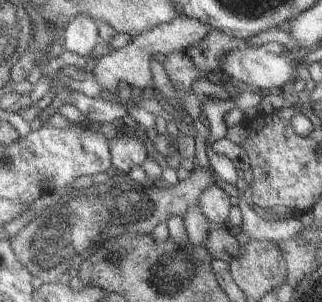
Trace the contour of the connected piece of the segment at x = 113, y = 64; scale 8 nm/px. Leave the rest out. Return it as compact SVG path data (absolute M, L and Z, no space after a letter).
M181 16L168 23L156 25L150 31L144 31L144 33L135 36L132 43L116 48L116 51L112 51L108 55L102 55L91 71L91 79L103 85L110 95L117 95L117 84L120 81L126 82L131 88L137 90L137 93L147 87L154 88L154 83L149 81L148 68L152 57L157 53L170 55L170 53L176 53L176 51L184 51L184 49L188 49L196 43L202 43L208 37L208 33L212 33L211 27L204 25L202 21L187 16Z

